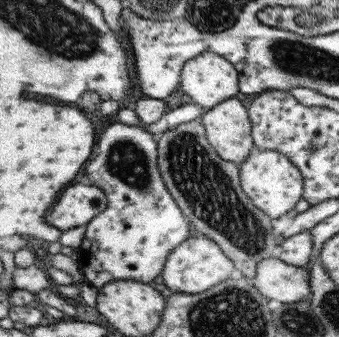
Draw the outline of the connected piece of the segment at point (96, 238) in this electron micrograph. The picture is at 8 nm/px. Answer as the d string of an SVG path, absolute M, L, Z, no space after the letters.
M111 124L101 136L101 144L97 144L97 156L93 158L93 164L89 164L87 178L91 184L105 191L109 206L87 224L85 241L75 257L81 266L85 282L98 290L113 280L135 280L151 284L163 274L169 254L191 236L190 220L187 220L183 209L169 192L160 172L157 138L146 128L137 125Z

